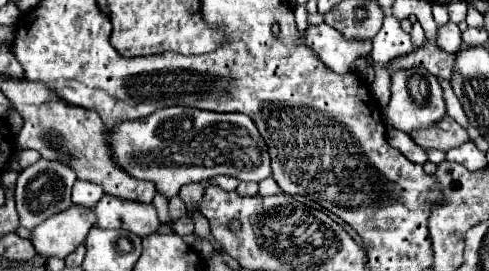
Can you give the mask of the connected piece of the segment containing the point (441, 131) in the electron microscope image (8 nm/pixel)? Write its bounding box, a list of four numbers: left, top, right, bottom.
[413,116,469,152]

